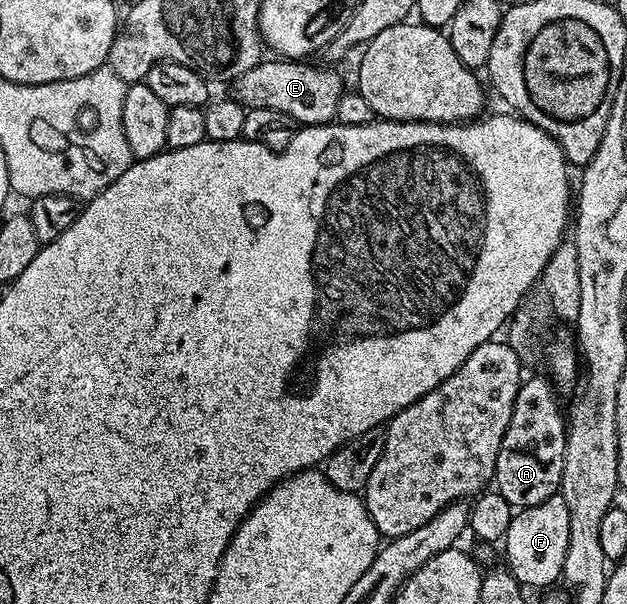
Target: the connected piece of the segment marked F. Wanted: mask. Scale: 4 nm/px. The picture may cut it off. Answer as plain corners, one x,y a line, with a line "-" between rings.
557,493
542,501
542,505
521,507
510,521
509,529
502,540
508,554
507,570
511,571
525,588
548,587
564,573
566,545
570,541
570,509

